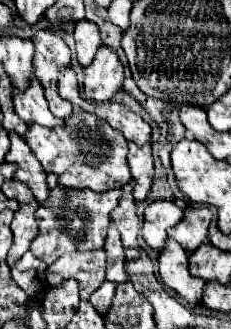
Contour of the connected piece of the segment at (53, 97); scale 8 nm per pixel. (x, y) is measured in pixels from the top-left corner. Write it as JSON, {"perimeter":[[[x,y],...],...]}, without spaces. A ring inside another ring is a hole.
{"perimeter":[[[38,31],[34,37],[34,75],[38,77],[38,81],[42,83],[44,91],[46,91],[46,99],[50,103],[50,111],[64,119],[72,113],[72,103],[62,99],[58,95],[58,73],[62,67],[70,65],[70,49],[66,45],[66,41],[52,33],[52,31]]]}

